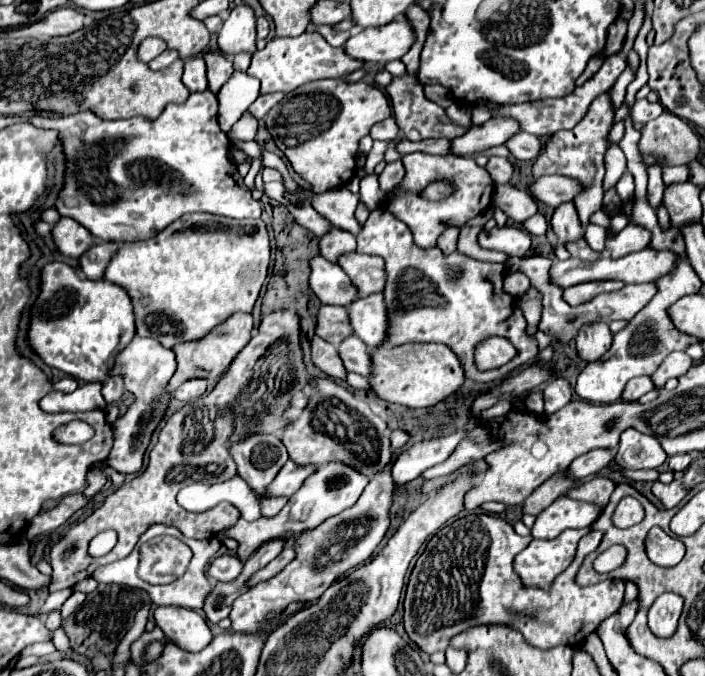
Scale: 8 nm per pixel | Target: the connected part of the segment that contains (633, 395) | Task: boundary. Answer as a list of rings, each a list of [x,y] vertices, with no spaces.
[[[637,376],[635,380],[627,382],[627,388],[623,390],[623,400],[627,402],[635,402],[639,400],[643,394],[647,394],[649,390],[653,390],[653,380],[651,376]]]

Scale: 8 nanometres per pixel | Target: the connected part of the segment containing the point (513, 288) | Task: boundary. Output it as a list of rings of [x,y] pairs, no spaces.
[[[511,272],[511,274],[507,274],[507,280],[505,280],[505,292],[509,292],[511,296],[521,296],[521,294],[525,294],[527,290],[529,290],[529,280],[527,280],[527,276],[523,276],[521,272]]]

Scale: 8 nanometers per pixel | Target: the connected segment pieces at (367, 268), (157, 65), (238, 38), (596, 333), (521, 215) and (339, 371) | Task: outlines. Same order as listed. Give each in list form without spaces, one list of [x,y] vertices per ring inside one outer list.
[[[353,252],[351,256],[341,256],[337,262],[351,278],[351,284],[359,288],[359,296],[369,296],[371,292],[383,290],[383,284],[385,284],[383,258]]]
[[[165,50],[165,52],[161,52],[155,60],[151,60],[149,62],[149,68],[151,70],[161,70],[161,68],[167,68],[173,60],[177,60],[179,58],[179,54],[175,52],[175,50]]]
[[[239,4],[231,10],[223,28],[219,30],[219,48],[227,56],[239,52],[255,52],[255,12],[247,4]]]
[[[587,324],[587,328],[579,332],[575,342],[577,342],[579,356],[587,362],[593,362],[609,350],[611,330],[605,324]]]
[[[511,184],[495,186],[493,204],[499,206],[517,224],[523,224],[527,218],[537,214],[535,200],[525,190],[519,190],[519,188],[511,186]]]
[[[319,336],[311,338],[311,360],[327,376],[333,376],[339,380],[345,378],[345,368],[343,368],[339,354],[337,354],[337,348]]]

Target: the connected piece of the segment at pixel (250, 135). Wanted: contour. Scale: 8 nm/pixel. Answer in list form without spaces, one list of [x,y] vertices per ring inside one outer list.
[[[245,112],[241,116],[241,120],[231,128],[229,136],[239,138],[239,140],[253,140],[257,134],[257,124],[259,124],[259,120],[255,120],[249,112]]]

